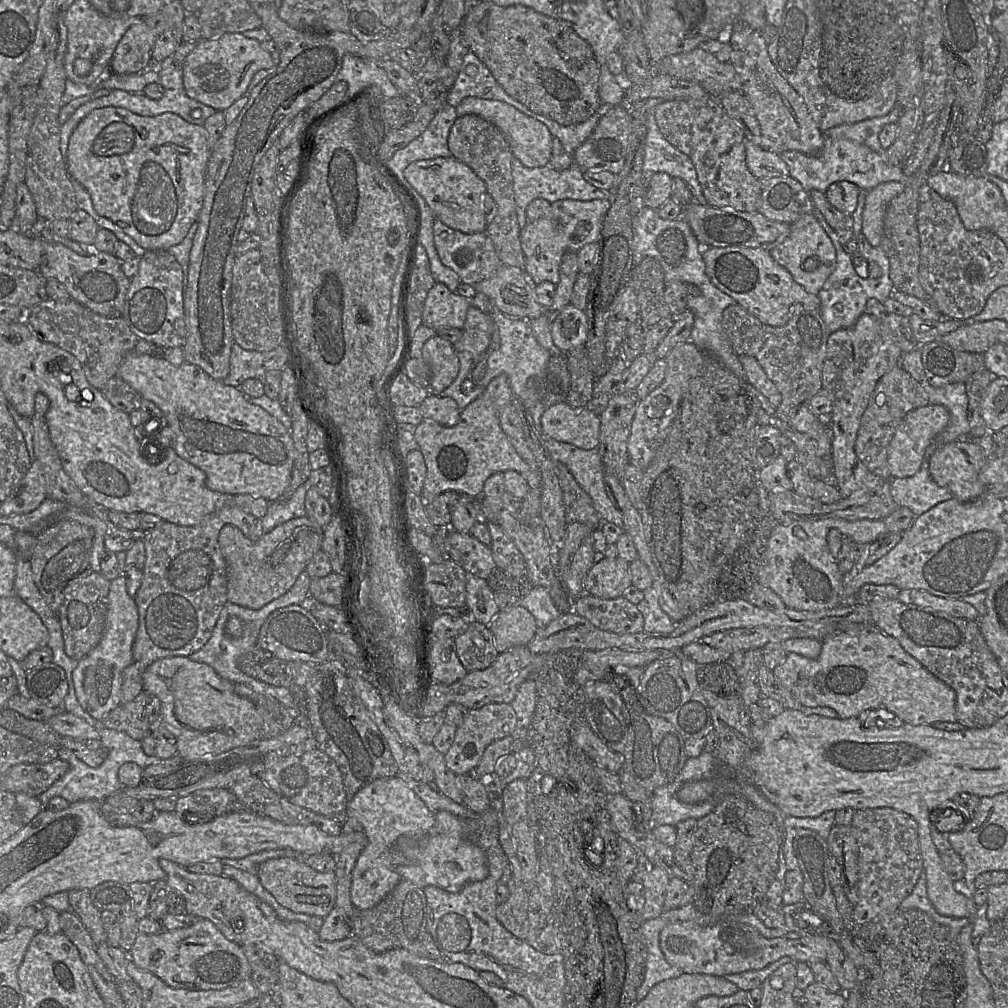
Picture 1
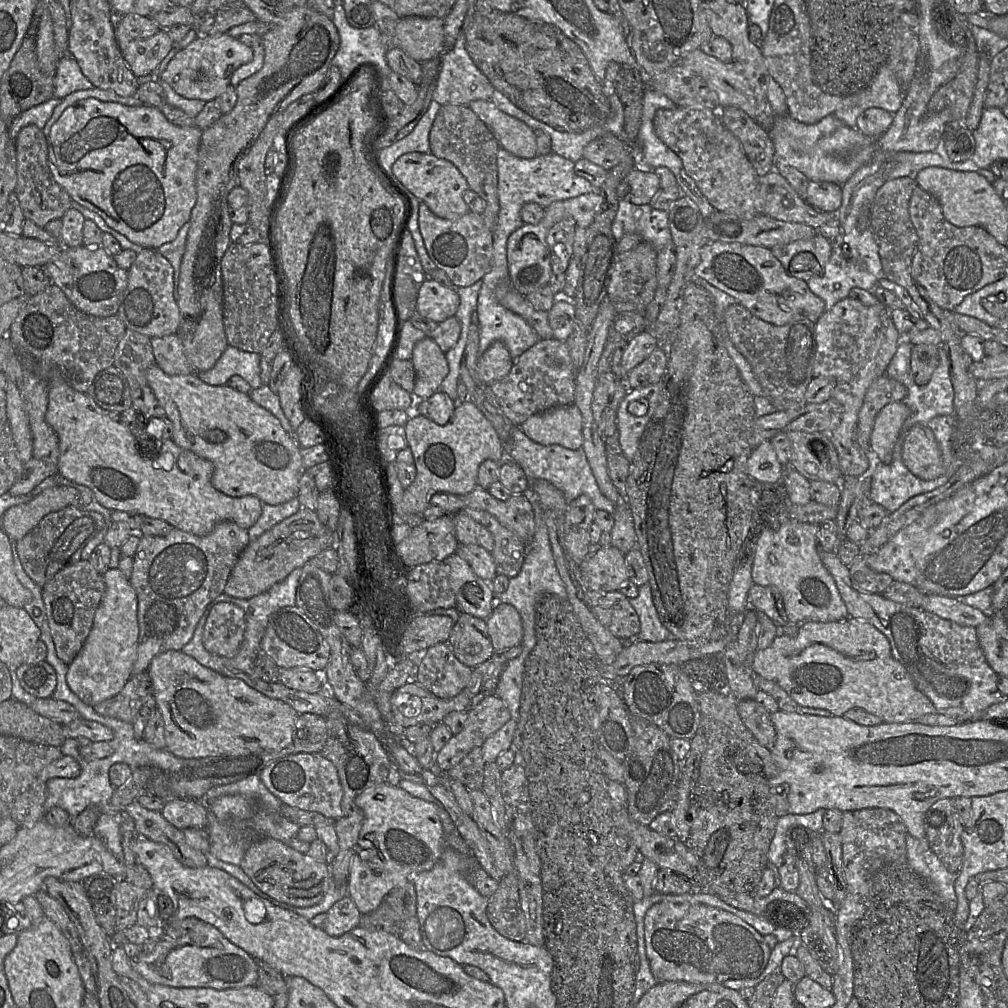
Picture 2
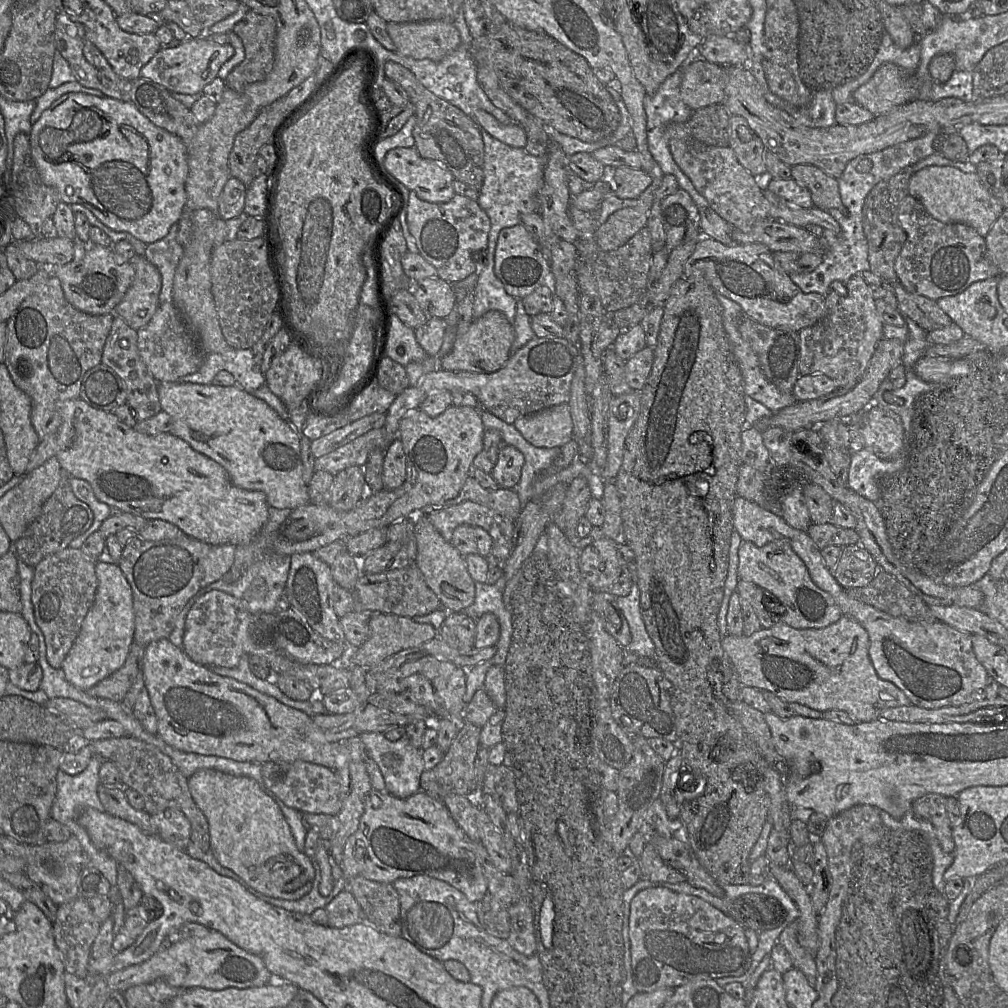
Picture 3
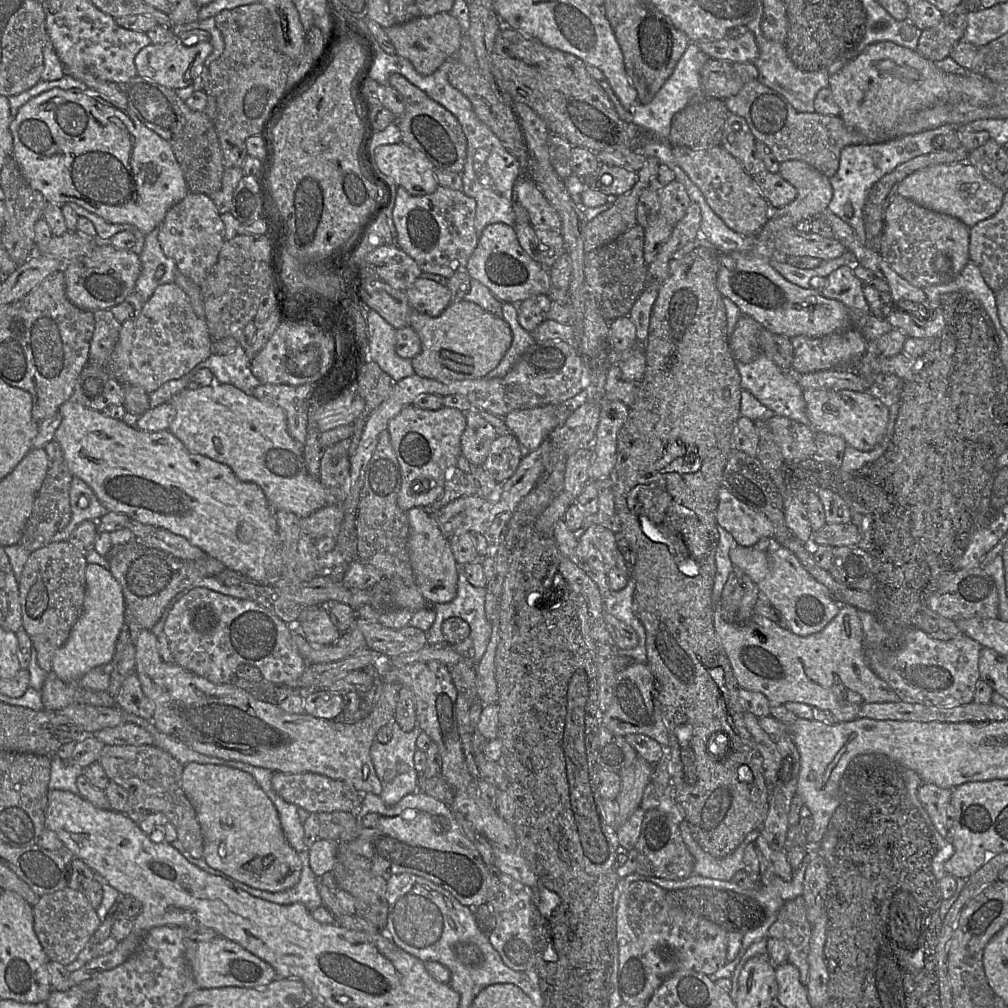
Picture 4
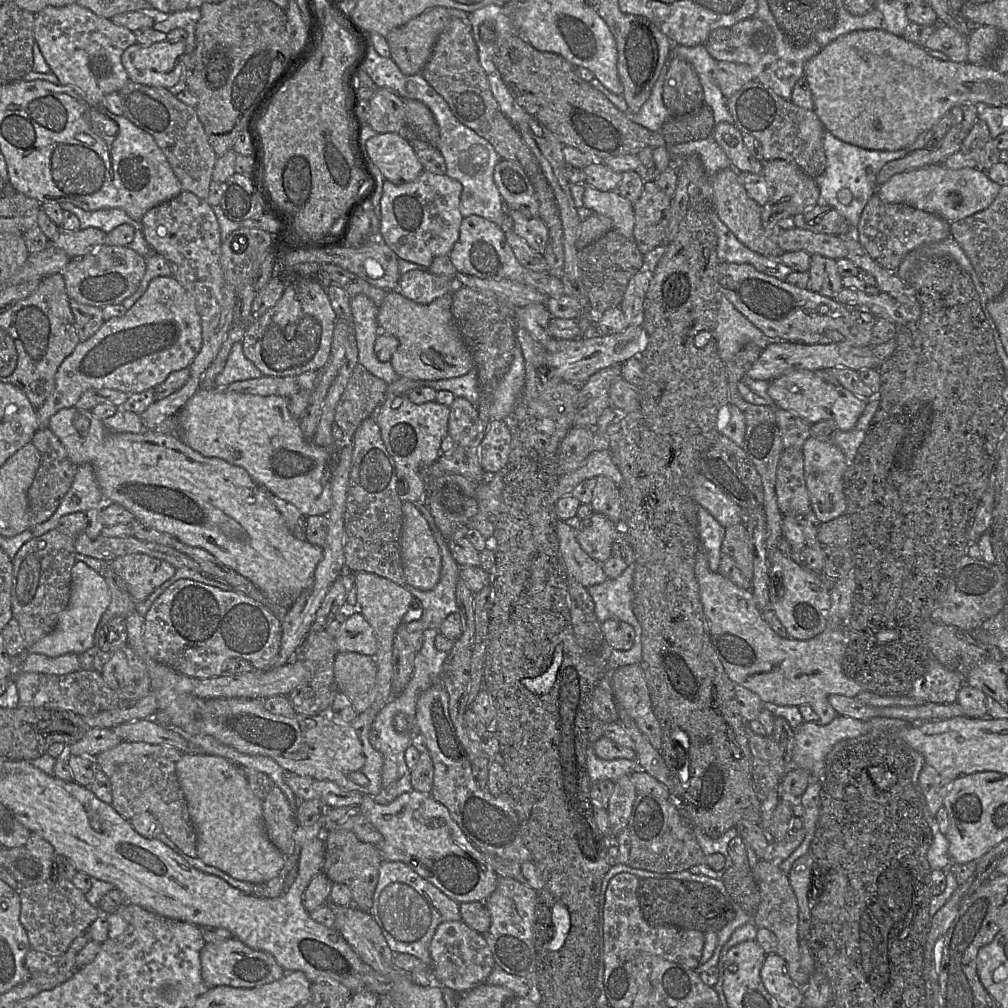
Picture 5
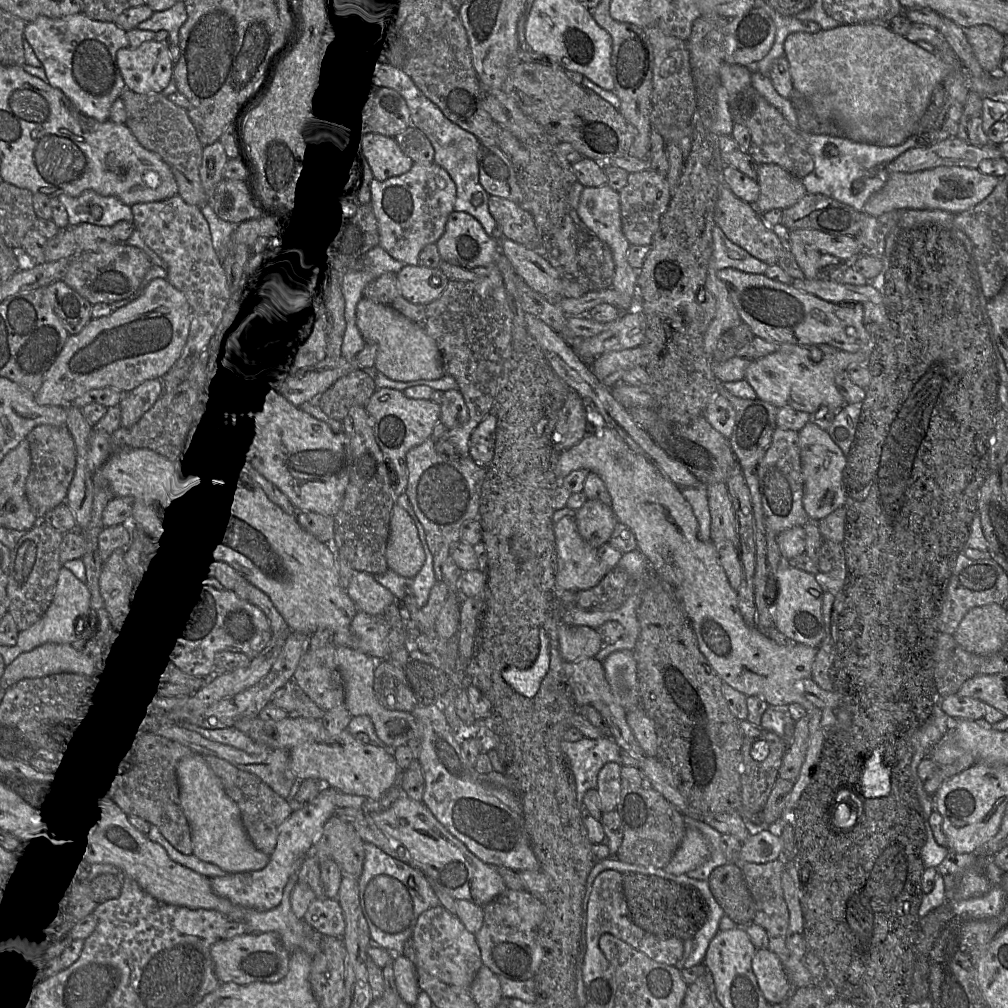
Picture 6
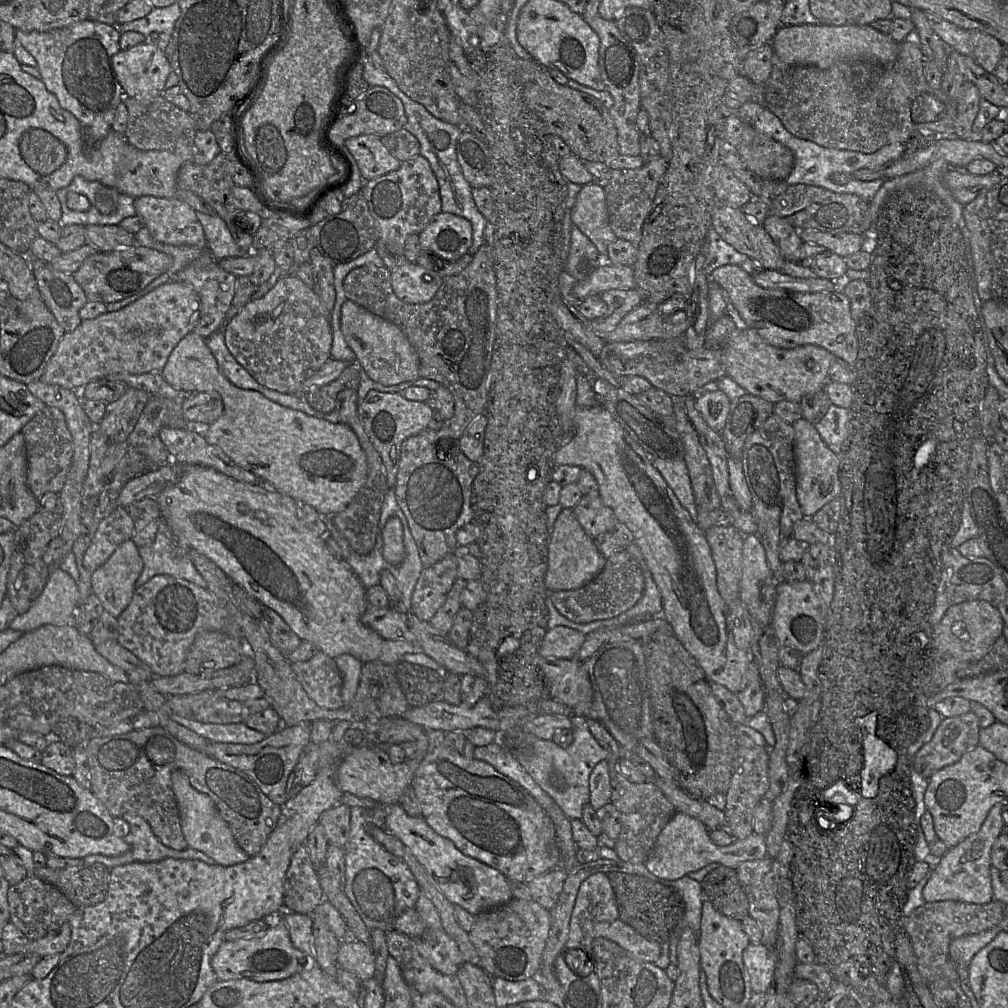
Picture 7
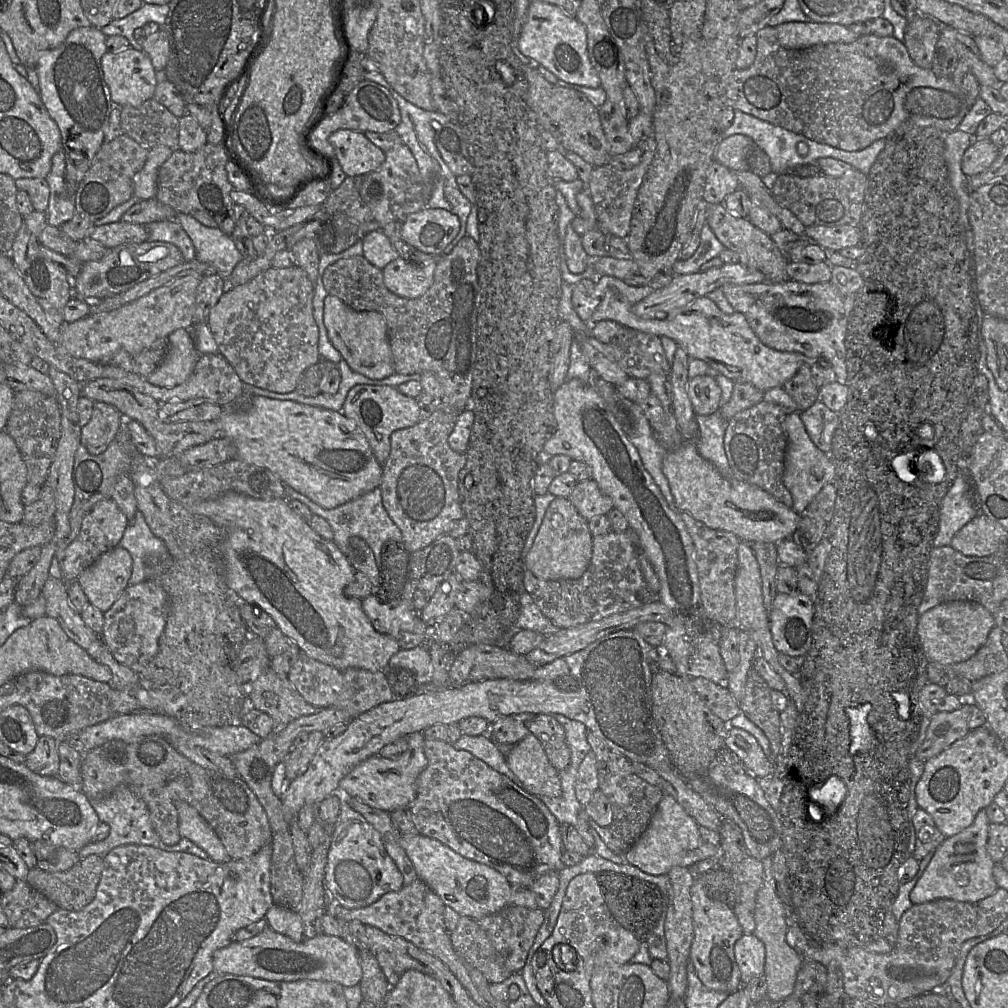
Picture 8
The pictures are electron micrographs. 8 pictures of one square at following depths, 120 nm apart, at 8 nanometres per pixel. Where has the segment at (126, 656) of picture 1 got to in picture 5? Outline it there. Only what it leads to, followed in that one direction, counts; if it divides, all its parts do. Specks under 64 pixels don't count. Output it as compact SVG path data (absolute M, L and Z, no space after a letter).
M77 561L71 571L71 594L68 606L60 614L54 630L27 648L27 652L43 654L51 658L67 653L76 655L84 653L94 645L98 624L108 609L110 601L110 592L103 576L85 563Z

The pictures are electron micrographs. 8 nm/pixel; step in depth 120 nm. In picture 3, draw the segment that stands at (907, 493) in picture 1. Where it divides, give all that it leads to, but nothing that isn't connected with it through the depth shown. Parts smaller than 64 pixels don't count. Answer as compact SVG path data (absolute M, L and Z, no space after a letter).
M854 446L851 451L848 486L865 498L878 503L881 499L879 479L902 470L906 461L907 448L906 455L882 459L863 446Z

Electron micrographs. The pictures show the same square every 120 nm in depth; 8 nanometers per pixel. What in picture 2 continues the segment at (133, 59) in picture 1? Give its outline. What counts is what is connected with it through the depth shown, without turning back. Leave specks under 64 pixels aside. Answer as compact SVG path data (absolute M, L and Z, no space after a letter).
M138 14L120 16L115 24L115 38L118 46L126 46L130 41L150 37L161 30L151 19Z

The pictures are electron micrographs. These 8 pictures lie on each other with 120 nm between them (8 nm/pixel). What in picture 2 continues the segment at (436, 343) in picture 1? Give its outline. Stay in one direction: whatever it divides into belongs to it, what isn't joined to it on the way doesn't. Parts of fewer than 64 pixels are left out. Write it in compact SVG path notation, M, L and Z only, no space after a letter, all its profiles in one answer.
M425 337L416 344L411 361L416 373L413 394L417 399L429 398L449 373L446 355L431 337Z

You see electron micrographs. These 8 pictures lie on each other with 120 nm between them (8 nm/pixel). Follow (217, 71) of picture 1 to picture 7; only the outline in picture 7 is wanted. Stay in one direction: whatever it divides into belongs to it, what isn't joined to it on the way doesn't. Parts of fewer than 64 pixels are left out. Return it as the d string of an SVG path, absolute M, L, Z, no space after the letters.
M141 43L112 57L112 66L124 97L153 98L162 95L172 71L167 56L153 43Z

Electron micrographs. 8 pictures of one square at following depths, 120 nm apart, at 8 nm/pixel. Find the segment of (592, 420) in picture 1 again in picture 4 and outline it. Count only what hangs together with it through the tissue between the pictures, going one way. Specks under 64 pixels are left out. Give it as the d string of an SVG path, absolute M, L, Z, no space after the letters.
M555 404L514 410L503 419L521 445L522 456L523 451L537 449L555 428L562 425L560 408Z

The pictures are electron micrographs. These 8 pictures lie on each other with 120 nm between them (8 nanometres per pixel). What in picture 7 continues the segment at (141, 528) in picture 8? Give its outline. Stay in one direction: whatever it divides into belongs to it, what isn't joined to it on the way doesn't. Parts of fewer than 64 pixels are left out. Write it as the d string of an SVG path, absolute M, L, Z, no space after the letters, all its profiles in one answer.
M166 527L158 531L150 546L140 547L138 552L143 569L135 582L135 589L157 575L170 575L207 589L207 582Z

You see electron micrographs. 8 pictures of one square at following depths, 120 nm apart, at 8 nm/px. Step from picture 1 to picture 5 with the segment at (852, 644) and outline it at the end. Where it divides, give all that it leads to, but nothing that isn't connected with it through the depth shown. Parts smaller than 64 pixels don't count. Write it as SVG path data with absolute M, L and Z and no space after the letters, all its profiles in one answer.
M699 548L696 555L695 575L699 584L700 598L705 617L708 622L712 646L723 664L729 678L739 686L757 694L761 701L777 706L810 706L818 715L821 725L829 724L838 714L828 701L831 695L857 697L863 692L861 686L843 671L842 663L847 647L847 623L852 613L852 598L856 589L856 580L852 570L850 573L835 581L830 588L832 605L828 613L826 629L809 640L783 638L776 634L765 622L762 612L758 609L751 590L745 590L719 572L713 572L708 565L706 553Z

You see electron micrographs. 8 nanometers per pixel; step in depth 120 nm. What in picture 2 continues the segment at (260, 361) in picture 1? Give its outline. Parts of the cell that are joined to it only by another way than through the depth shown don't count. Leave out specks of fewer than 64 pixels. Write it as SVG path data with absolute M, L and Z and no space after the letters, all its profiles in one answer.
M228 344L210 370L195 373L210 385L227 385L233 375L239 375L254 389L262 385L260 359L261 353L243 351Z

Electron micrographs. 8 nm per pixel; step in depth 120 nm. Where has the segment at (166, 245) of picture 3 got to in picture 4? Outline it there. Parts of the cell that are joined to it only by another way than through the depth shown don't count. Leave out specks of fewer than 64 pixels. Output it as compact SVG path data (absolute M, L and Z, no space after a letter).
M158 228L145 235L140 253L141 272L134 291L148 300L160 284L174 282L177 270L175 261L166 256L158 240Z

